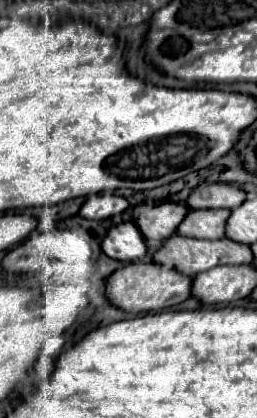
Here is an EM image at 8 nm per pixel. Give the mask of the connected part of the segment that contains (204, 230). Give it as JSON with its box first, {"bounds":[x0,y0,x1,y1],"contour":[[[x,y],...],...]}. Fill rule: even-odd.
{"bounds":[176,210,232,240],"contour":[[[190,210],[176,230],[180,236],[218,240],[226,236],[226,222],[232,210]]]}

